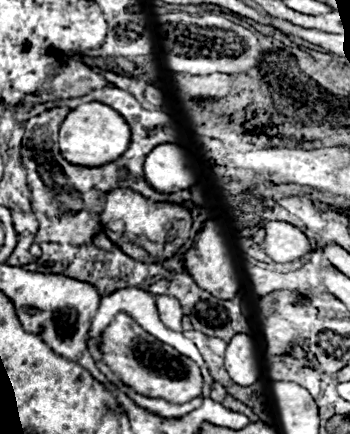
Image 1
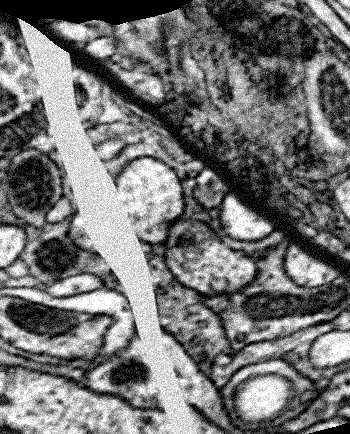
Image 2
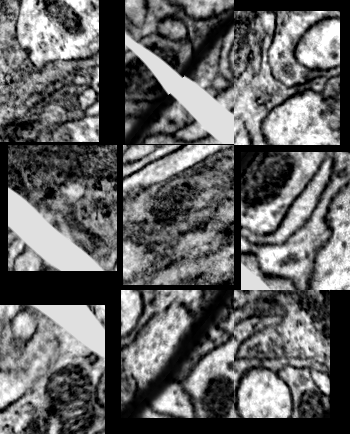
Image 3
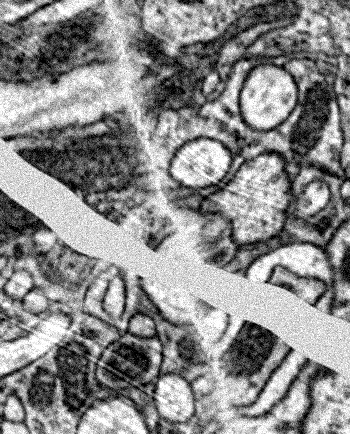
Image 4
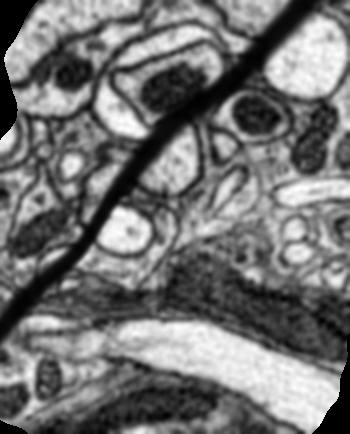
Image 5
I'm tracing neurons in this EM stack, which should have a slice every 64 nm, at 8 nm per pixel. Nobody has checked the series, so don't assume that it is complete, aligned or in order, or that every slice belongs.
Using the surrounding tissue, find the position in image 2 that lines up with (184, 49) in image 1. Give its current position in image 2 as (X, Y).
(330, 123)

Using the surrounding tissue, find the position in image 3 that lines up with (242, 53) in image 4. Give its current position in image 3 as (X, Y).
(238, 350)

